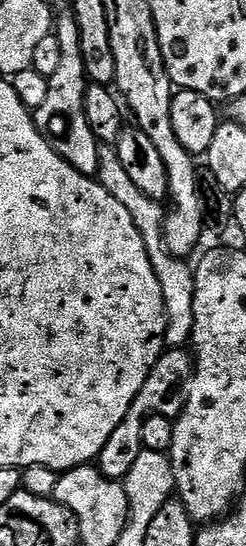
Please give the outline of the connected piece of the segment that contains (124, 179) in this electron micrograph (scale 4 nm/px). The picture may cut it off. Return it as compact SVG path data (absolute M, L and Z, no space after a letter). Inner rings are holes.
M103 145L99 148L99 183L125 209L129 209L129 214L133 216L133 225L141 233L145 241L145 249L149 253L149 261L157 273L157 281L161 281L161 293L165 297L165 313L167 314L167 341L166 346L171 349L183 349L188 346L193 329L193 293L195 292L195 273L190 262L178 259L176 255L171 255L163 240L163 221L165 218L165 207L162 202L151 200L137 189L135 182L128 176L121 160L118 157L116 148L111 145Z

